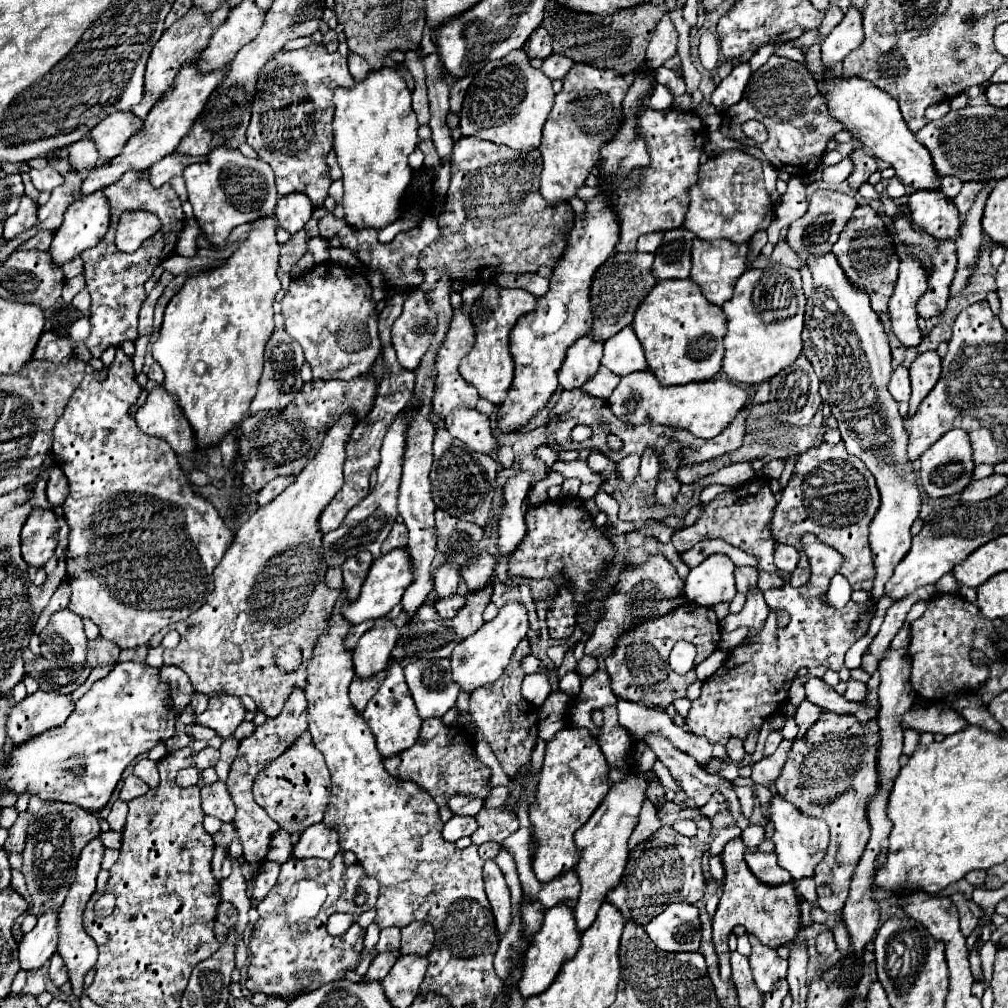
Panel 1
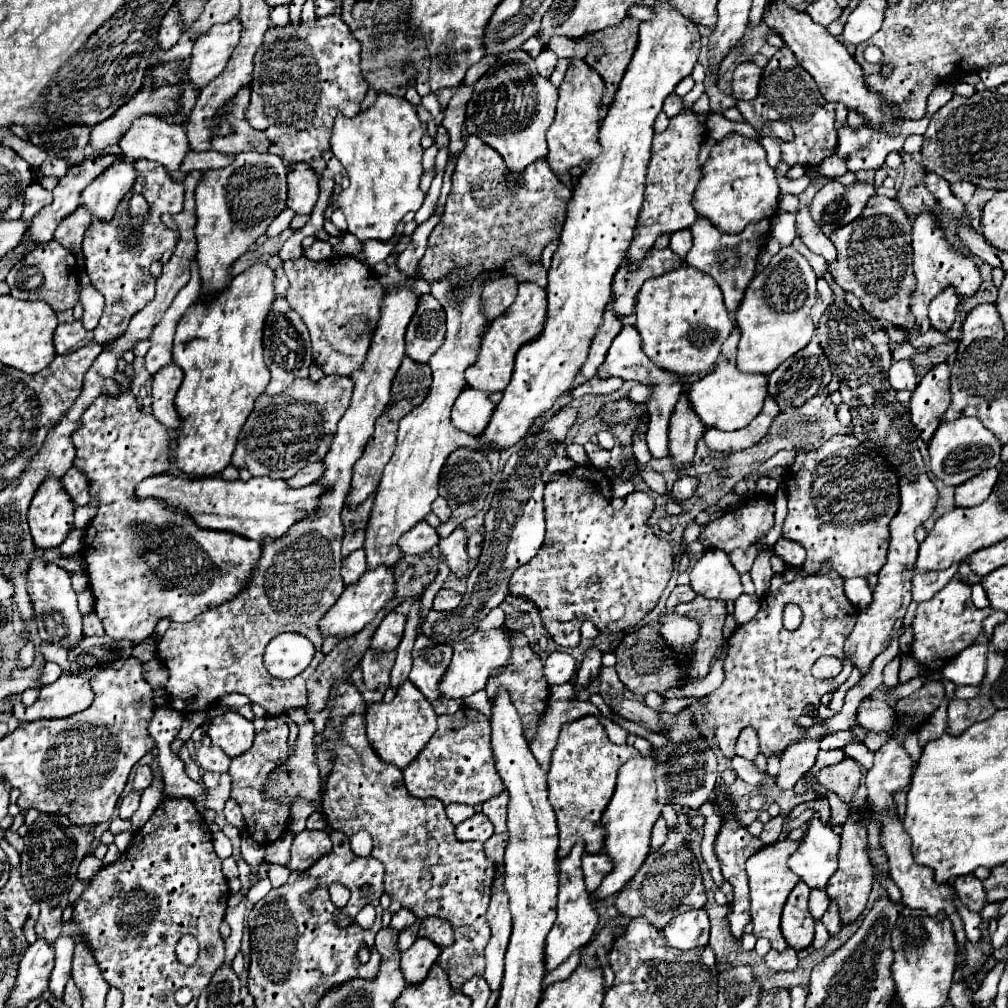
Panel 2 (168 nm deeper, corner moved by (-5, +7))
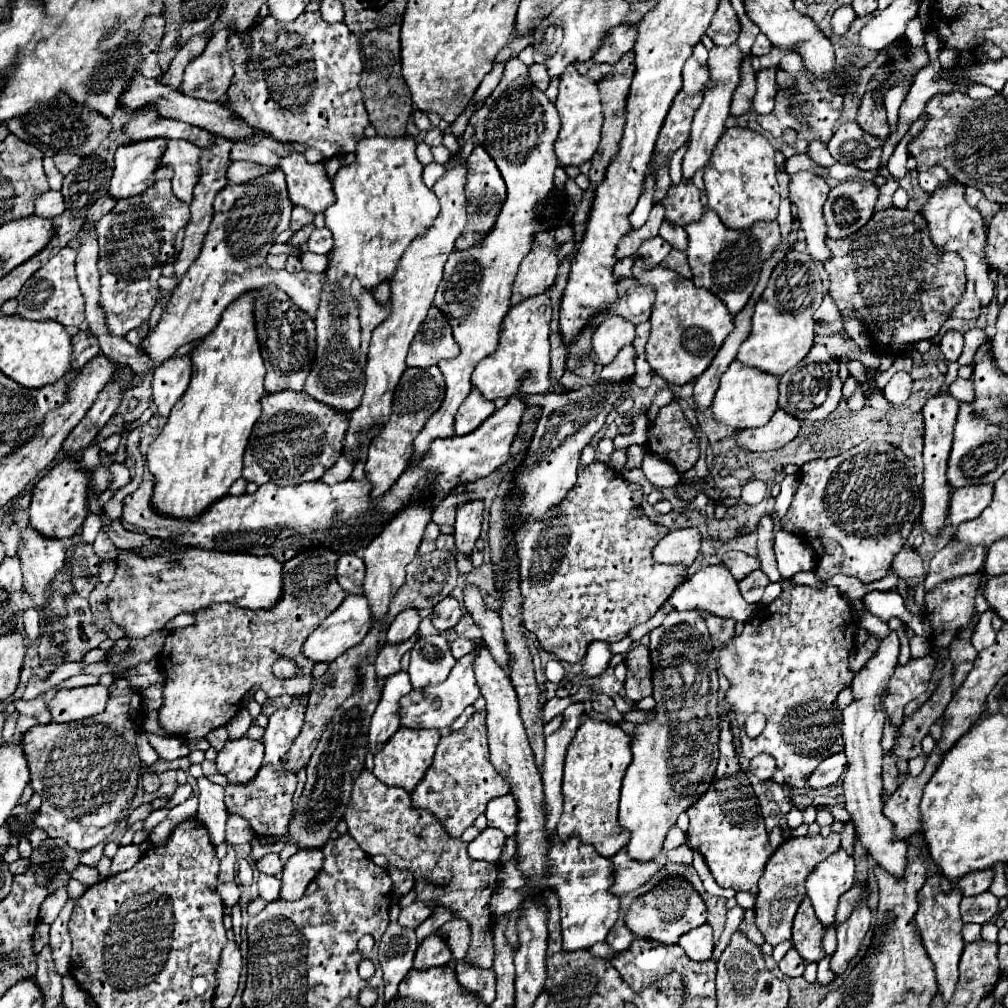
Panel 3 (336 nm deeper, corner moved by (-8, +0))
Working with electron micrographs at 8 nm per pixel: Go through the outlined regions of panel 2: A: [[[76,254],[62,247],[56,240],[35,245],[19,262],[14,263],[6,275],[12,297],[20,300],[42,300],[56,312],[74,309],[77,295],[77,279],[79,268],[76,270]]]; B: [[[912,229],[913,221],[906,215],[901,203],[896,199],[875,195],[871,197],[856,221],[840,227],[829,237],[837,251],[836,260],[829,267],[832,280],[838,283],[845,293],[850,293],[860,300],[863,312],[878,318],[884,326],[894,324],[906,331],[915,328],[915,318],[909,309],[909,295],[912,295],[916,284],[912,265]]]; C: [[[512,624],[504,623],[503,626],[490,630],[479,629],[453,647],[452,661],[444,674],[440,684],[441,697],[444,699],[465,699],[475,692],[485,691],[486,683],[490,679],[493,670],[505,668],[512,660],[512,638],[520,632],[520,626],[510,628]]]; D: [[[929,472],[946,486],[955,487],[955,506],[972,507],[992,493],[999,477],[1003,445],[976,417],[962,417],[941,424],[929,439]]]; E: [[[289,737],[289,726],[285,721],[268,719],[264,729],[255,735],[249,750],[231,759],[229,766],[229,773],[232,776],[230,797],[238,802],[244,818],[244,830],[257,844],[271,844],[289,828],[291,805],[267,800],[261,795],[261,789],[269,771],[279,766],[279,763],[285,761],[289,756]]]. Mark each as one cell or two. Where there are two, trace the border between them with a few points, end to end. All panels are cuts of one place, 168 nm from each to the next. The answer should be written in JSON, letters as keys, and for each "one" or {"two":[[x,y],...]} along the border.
{"A":"one","B":"one","C":"one","D":{"two":[[998,468],[985,469],[955,487]]},"E":"one"}

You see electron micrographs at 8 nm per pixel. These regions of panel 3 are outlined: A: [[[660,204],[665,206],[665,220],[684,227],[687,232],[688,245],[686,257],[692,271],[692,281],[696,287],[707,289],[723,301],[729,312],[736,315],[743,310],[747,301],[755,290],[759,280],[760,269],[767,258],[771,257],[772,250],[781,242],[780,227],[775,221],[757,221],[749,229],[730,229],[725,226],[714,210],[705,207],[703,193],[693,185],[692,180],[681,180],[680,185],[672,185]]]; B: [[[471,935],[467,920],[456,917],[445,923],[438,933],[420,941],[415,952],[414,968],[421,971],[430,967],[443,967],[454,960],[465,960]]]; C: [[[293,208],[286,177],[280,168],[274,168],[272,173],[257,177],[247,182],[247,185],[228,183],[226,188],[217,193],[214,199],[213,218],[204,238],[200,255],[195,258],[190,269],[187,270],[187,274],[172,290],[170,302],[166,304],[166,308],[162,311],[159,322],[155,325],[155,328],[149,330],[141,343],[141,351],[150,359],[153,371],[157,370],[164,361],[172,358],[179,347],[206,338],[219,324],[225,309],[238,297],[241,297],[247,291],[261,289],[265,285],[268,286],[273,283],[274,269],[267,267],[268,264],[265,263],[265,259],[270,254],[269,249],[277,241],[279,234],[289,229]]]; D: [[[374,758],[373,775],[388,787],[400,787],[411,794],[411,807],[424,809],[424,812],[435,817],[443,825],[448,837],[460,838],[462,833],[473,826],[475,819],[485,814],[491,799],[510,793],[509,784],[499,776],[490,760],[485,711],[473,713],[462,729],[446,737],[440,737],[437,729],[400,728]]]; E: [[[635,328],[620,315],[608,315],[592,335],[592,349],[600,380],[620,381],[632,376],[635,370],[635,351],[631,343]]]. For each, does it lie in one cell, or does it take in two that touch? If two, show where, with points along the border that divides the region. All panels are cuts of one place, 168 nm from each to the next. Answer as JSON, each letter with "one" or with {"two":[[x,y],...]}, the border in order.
{"A":{"two":[[705,207],[697,220],[692,220],[683,226]]},"B":{"two":[[438,931],[447,945],[454,959]]},"C":"one","D":{"two":[[440,737],[436,744],[430,767],[411,793]]},"E":{"two":[[631,345],[625,344],[607,364],[599,367]]}}

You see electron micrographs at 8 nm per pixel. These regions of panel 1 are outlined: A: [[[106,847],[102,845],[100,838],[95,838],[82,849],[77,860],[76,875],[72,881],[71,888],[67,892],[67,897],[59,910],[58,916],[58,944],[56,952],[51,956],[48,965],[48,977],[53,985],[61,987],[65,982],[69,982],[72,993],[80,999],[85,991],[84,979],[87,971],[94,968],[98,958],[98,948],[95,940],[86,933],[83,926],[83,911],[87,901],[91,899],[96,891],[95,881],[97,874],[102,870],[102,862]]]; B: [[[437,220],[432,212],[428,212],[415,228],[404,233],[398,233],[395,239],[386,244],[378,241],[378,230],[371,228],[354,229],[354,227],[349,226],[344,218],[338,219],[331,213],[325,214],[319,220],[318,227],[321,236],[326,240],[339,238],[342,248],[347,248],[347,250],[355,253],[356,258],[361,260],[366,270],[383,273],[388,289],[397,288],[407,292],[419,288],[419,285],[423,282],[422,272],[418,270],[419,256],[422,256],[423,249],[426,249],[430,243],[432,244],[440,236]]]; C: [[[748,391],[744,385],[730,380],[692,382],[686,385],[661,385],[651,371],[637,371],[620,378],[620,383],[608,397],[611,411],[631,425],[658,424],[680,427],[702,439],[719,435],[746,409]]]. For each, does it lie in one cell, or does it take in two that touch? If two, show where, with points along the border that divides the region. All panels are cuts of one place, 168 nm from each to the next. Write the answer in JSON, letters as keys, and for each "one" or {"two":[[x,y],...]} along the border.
{"A":{"two":[[55,952],[62,958],[66,966],[68,981]]},"B":"one","C":"one"}

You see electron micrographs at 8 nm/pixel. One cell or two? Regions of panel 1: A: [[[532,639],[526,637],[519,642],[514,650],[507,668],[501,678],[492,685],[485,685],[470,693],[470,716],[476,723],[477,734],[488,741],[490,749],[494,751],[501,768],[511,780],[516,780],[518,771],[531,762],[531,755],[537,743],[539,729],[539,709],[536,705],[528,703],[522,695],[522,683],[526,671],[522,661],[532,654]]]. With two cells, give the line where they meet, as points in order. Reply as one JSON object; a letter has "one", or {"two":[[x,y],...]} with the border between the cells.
{"A":"one"}

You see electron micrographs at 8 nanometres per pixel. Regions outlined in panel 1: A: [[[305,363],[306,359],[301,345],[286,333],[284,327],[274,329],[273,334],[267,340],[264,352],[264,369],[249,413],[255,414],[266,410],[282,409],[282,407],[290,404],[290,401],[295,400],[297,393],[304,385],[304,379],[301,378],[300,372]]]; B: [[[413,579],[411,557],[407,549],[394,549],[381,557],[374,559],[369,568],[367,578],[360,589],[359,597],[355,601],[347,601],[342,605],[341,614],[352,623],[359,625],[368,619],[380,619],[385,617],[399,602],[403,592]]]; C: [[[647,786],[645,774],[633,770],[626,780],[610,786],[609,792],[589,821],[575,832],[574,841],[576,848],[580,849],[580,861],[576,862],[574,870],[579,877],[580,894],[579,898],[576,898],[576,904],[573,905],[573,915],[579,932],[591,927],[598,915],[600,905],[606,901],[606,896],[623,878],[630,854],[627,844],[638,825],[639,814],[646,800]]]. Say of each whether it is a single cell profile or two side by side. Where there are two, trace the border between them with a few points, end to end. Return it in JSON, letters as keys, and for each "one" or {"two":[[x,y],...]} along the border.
{"A":"one","B":"one","C":"one"}

